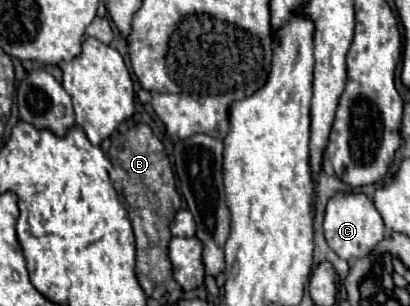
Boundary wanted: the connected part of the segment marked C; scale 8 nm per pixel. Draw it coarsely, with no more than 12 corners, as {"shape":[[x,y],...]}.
{"shape":[[337,191],[323,233],[345,261],[387,235],[365,193]]}

